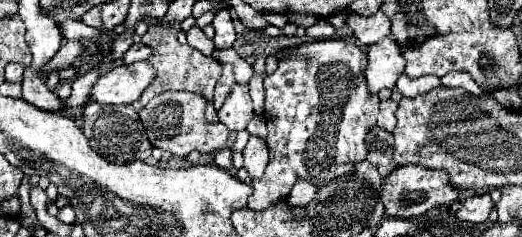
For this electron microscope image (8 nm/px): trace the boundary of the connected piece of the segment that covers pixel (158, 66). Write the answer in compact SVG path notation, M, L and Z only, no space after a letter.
M151 25L149 31L143 35L143 43L149 45L149 49L153 51L153 55L147 59L157 75L151 81L151 87L147 87L147 91L143 91L143 95L139 97L139 103L145 105L147 101L151 101L155 95L169 91L169 89L183 89L183 91L191 91L191 93L199 93L203 97L207 97L207 101L213 101L213 89L217 79L221 77L221 65L217 63L217 59L203 55L201 51L187 47L187 45L179 45L177 43L177 33L179 33L179 25Z

